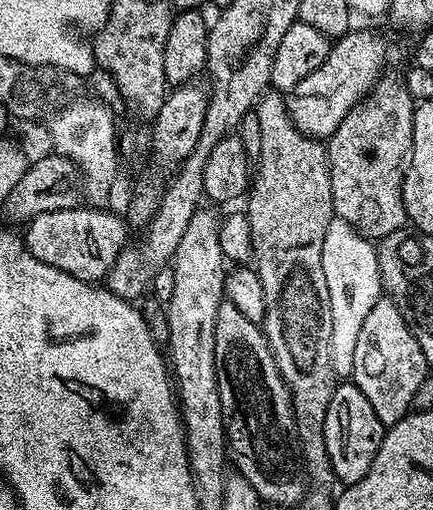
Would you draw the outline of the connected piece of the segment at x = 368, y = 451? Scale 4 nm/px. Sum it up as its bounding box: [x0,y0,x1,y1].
[324,381,385,484]

